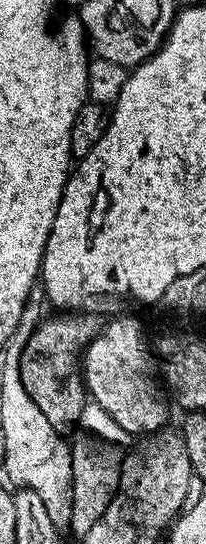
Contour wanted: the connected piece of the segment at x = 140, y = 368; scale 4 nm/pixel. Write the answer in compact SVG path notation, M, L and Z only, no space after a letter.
M115 318L105 325L103 332L84 352L84 385L91 401L104 408L129 436L155 434L157 430L165 429L169 399L160 395L162 374L146 337L145 323L143 326L136 318Z

